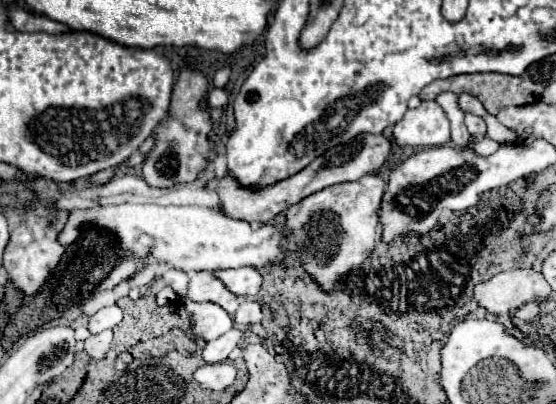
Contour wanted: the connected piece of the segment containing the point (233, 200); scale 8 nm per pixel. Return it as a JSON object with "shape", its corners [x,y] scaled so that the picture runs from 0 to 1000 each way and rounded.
{"shape":[[[647,334],[619,359],[597,364],[590,369],[590,379],[568,389],[568,399],[561,399],[561,408],[547,413],[540,428],[500,448],[496,458],[478,458],[475,468],[446,468],[435,463],[414,428],[403,428],[399,438],[385,438],[381,448],[371,453],[371,473],[385,473],[396,488],[396,517],[403,532],[417,537],[417,542],[435,542],[446,552],[460,552],[460,557],[478,557],[482,547],[489,547],[500,527],[507,527],[514,512],[543,498],[547,488],[604,458],[604,453],[622,453],[622,448],[644,448],[647,438],[680,423],[694,394],[701,384],[701,349],[687,334]]]}

